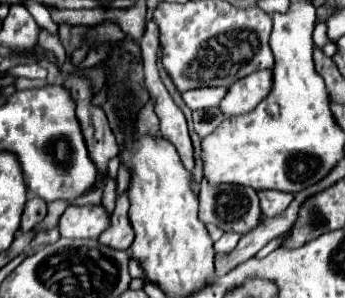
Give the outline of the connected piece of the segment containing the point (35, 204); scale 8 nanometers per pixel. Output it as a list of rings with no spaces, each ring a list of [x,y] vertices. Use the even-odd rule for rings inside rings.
[[[31,197],[25,205],[19,229],[21,231],[31,231],[39,221],[43,221],[45,215],[47,215],[47,203],[43,203],[43,199],[39,199],[39,197]]]

